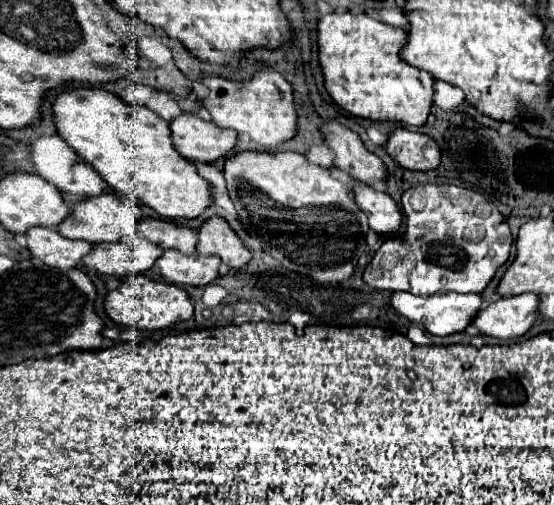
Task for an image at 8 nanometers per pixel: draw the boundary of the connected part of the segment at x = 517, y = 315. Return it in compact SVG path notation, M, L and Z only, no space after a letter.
M521 293L517 297L499 299L483 307L473 319L471 327L477 327L481 335L489 335L495 339L515 339L529 331L537 315L537 295Z

